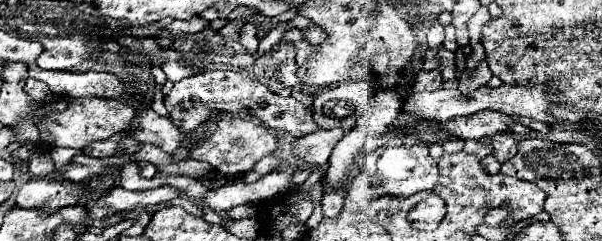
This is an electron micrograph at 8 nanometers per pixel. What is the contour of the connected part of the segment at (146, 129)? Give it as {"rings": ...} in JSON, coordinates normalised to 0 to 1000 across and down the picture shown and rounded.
{"rings":[[[251,452],[234,461],[234,502],[221,510],[231,527],[224,552],[228,585],[254,593],[277,635],[297,627],[306,606],[304,581],[311,577],[311,552],[304,552],[281,485],[267,485]]]}

